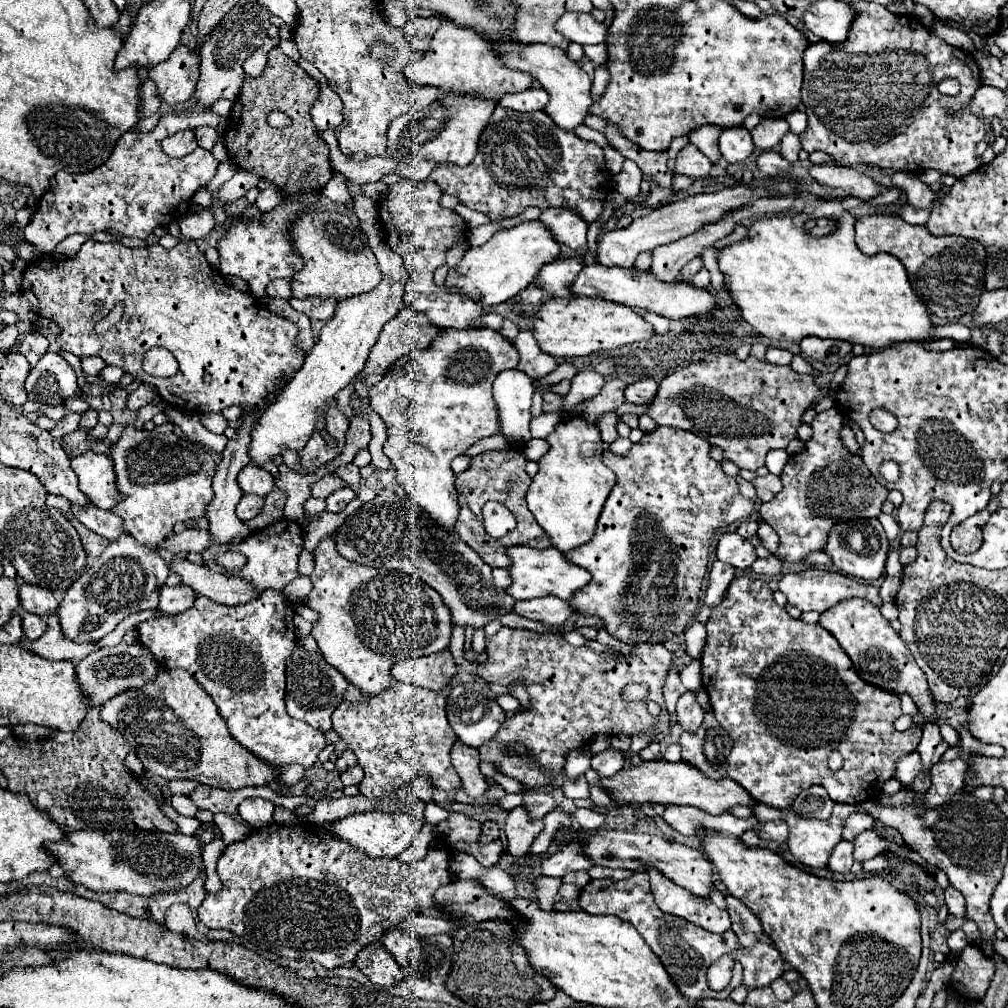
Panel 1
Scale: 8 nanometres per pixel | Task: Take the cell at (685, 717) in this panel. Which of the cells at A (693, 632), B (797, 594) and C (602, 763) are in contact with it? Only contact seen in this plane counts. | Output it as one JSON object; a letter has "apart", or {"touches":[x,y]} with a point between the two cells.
{"A":"apart","B":"apart","C":"apart"}

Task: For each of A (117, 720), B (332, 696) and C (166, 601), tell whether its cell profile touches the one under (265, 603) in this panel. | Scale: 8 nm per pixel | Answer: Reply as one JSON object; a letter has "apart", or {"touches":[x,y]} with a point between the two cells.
{"A":{"touches":[220,715]},"B":{"touches":[284,699]},"C":{"touches":[185,610]}}

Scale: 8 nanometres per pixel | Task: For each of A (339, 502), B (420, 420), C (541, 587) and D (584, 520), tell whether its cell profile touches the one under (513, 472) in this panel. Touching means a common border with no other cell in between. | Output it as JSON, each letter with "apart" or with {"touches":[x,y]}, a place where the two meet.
{"A":"apart","B":{"touches":[457,503]},"C":{"touches":[521,544]},"D":{"touches":[533,516]}}

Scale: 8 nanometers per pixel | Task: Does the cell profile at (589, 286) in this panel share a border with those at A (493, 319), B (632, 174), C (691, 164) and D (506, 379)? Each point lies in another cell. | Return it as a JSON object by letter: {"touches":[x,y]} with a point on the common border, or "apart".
{"A":"apart","B":"apart","C":"apart","D":"apart"}

